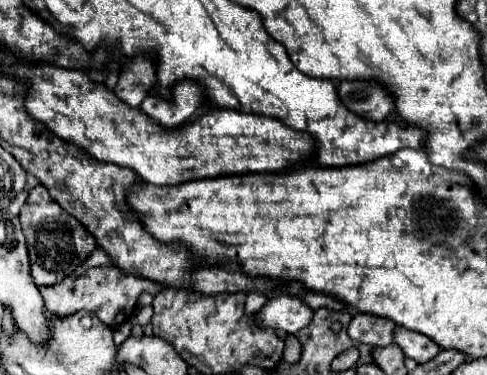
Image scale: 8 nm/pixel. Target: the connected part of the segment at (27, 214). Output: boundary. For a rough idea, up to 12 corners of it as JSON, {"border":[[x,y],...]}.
{"border":[[43,184],[29,192],[21,228],[31,276],[51,286],[97,248]]}

